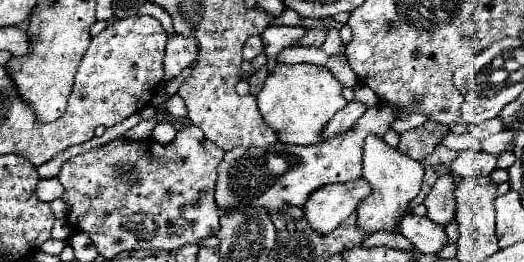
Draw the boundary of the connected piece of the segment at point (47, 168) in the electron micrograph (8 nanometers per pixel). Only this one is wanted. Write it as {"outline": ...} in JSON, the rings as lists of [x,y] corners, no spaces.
{"outline":[[[94,137],[90,143],[82,143],[82,145],[68,147],[68,149],[66,149],[66,151],[62,151],[56,159],[50,159],[48,163],[44,163],[44,165],[40,165],[40,167],[38,167],[40,177],[42,177],[42,179],[56,177],[56,175],[58,175],[58,171],[60,171],[60,167],[62,167],[68,159],[72,159],[72,157],[74,157],[74,155],[78,155],[78,153],[86,153],[86,151],[90,151],[92,147],[98,147],[98,145],[102,145],[102,143],[104,143],[104,139],[102,139],[102,137]]]}

